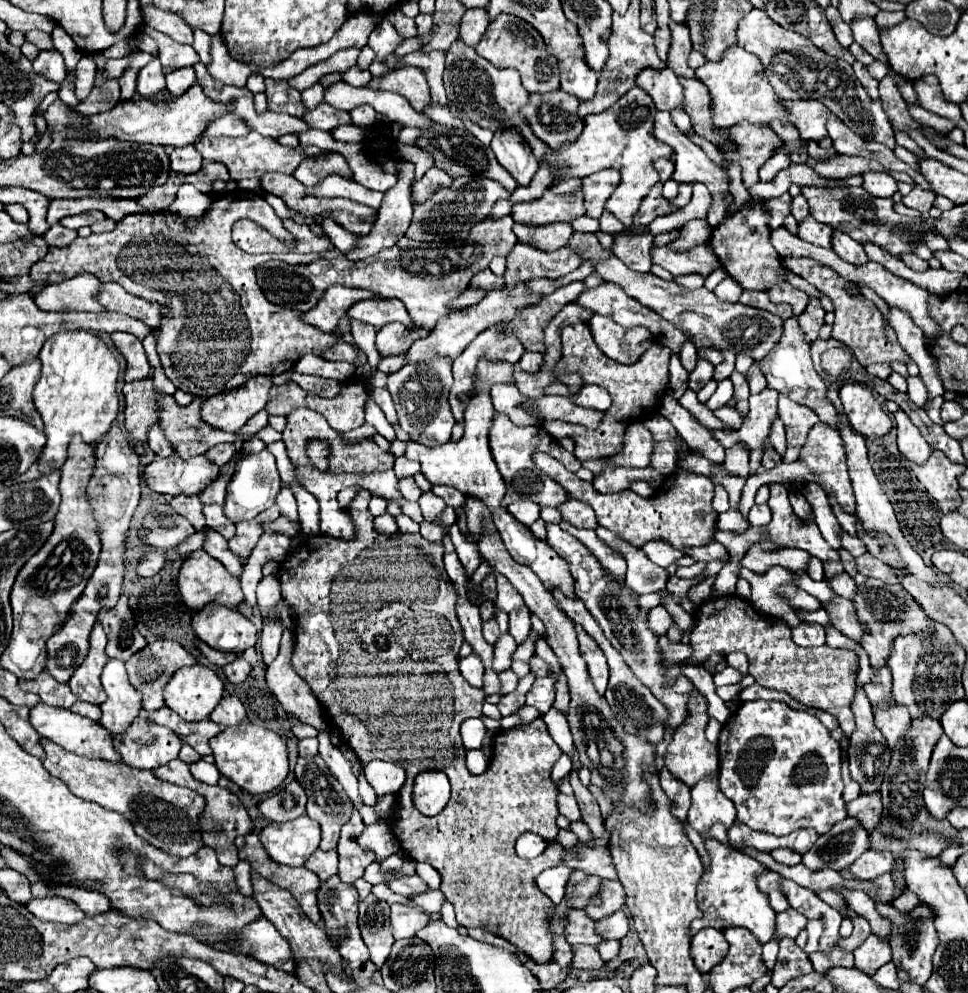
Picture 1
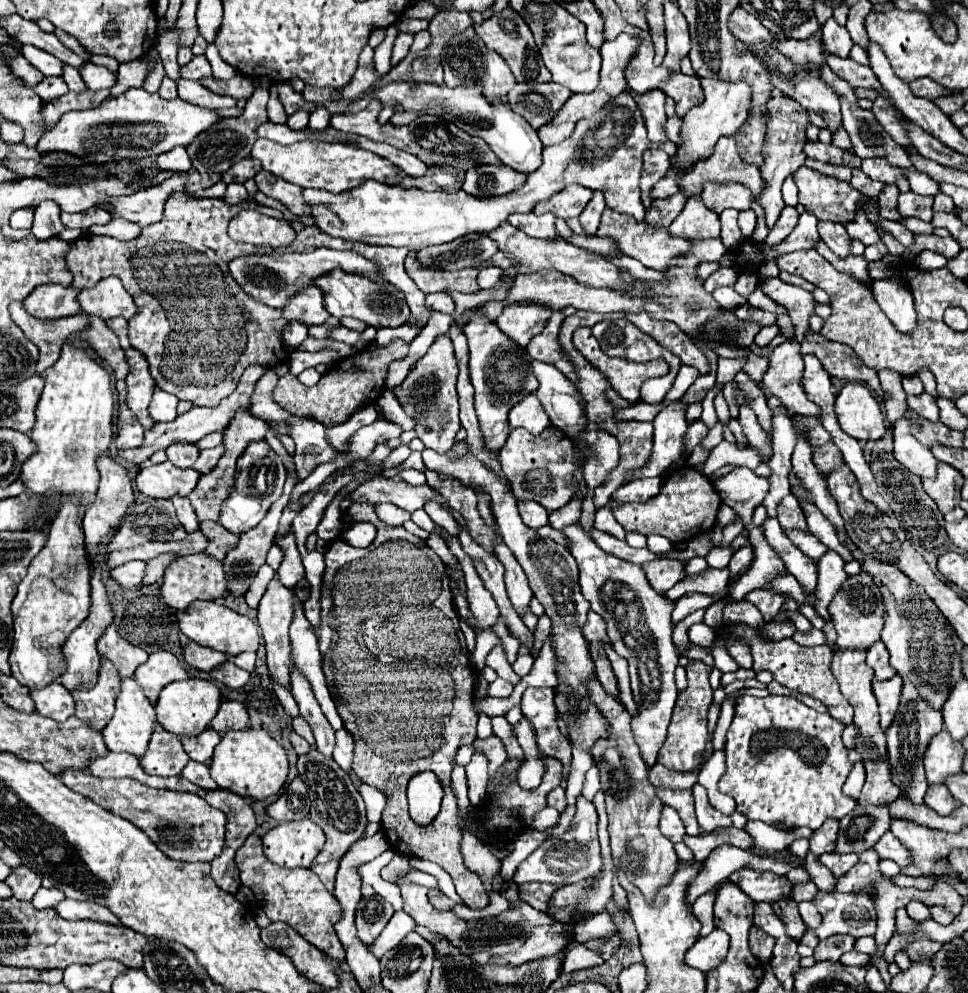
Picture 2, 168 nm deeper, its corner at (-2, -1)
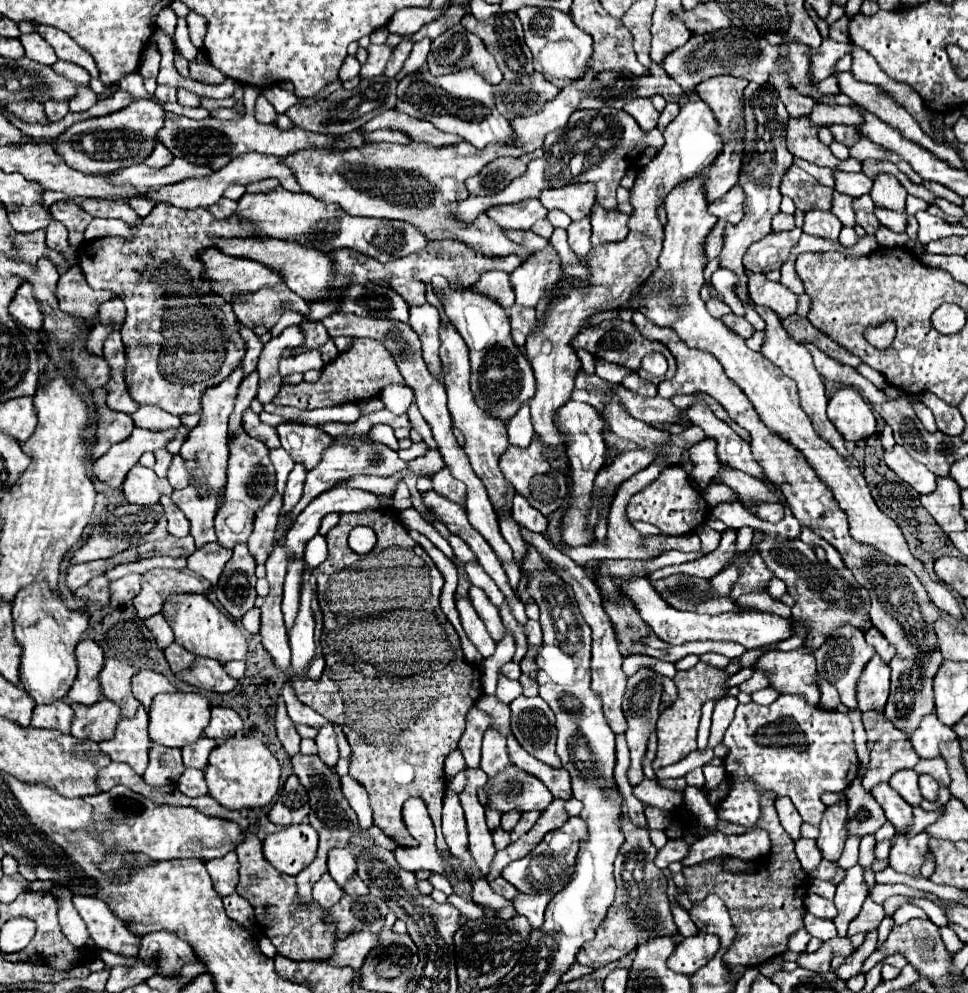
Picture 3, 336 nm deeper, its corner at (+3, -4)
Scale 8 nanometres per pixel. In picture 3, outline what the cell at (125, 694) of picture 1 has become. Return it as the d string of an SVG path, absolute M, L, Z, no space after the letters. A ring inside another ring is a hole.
M140 706L134 720L122 718L114 740L102 742L98 746L102 754L110 756L114 762L126 762L138 776L142 776L148 766L150 744L152 742L148 738L148 712Z

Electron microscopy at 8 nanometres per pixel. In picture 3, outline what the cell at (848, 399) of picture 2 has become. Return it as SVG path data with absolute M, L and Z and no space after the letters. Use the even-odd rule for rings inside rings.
M852 386L836 390L828 404L828 416L846 442L858 442L876 432L872 406Z

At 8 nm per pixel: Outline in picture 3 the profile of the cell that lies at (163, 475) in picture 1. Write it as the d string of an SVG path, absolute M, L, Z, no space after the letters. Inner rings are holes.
M136 464L130 468L128 476L122 482L122 492L124 498L130 504L140 504L140 506L152 506L158 502L162 494L172 494L172 486L168 478L158 478L152 468L144 468Z

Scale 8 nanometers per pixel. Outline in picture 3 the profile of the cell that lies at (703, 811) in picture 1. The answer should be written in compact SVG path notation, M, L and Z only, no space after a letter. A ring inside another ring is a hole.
M704 766L704 776L706 776L706 788L714 790L726 778L726 772L722 766Z

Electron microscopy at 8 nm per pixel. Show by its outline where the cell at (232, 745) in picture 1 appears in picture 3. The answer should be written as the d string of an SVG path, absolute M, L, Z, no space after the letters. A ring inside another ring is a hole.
M236 736L214 748L208 766L204 770L208 794L228 810L264 808L270 804L280 788L280 764L274 754L258 740L250 736Z

